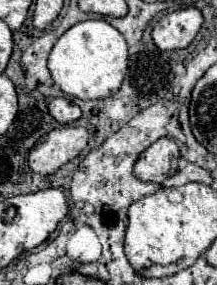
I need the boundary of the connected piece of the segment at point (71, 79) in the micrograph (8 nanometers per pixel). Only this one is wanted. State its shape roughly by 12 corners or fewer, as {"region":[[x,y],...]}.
{"region":[[110,23],[70,27],[48,69],[62,93],[120,89],[128,45]]}

